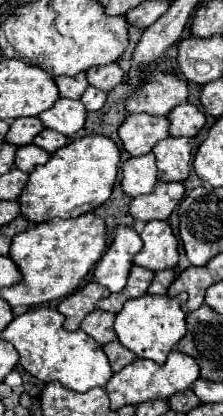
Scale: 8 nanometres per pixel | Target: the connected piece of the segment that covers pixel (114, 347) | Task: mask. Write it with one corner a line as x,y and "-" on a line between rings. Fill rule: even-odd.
115,340
115,342
105,344
105,346
103,346
103,352
107,354
107,358
109,358
109,364
111,364
113,372
123,370
127,364
131,364
131,362
137,358
131,350
127,350
125,346
121,346
117,340

